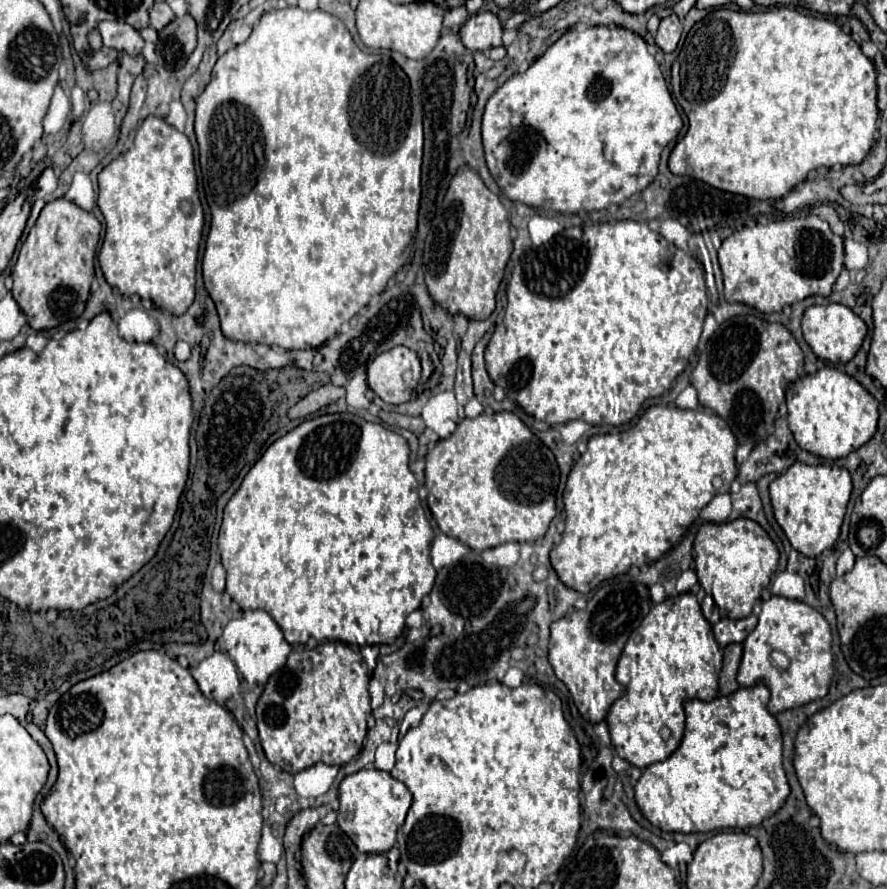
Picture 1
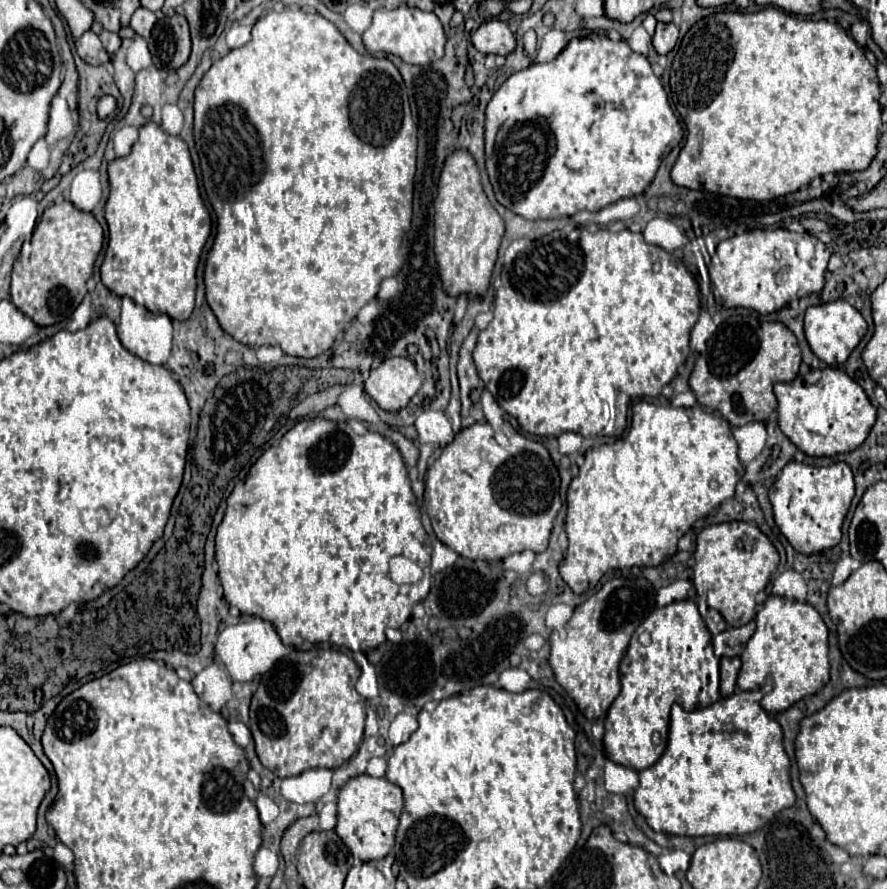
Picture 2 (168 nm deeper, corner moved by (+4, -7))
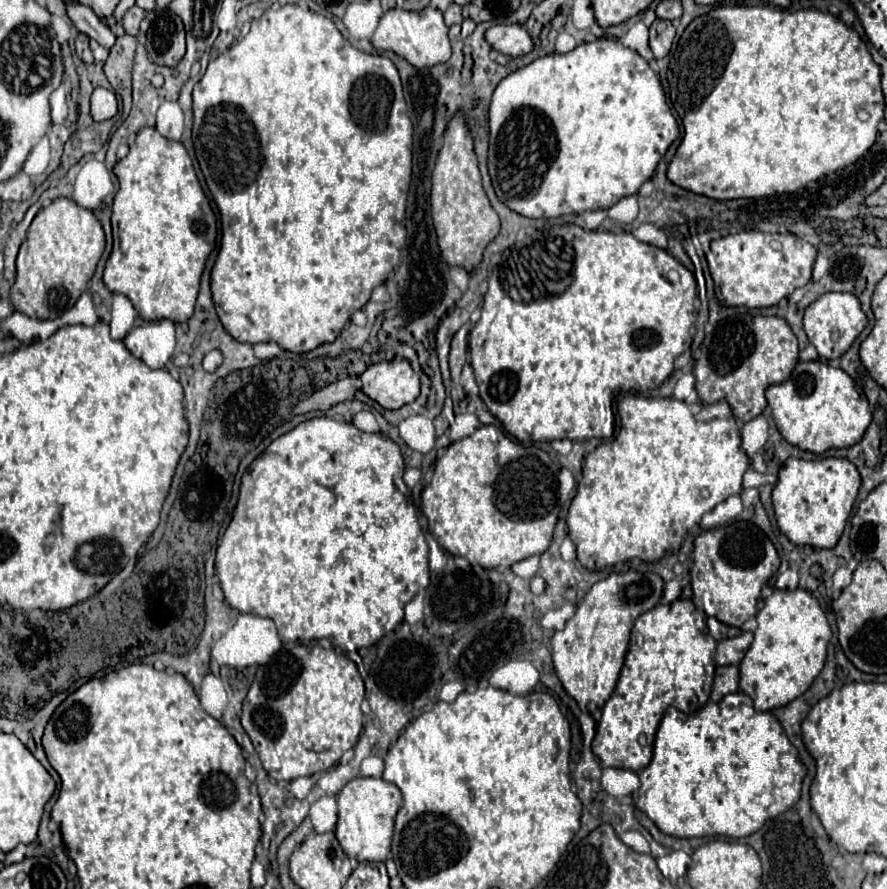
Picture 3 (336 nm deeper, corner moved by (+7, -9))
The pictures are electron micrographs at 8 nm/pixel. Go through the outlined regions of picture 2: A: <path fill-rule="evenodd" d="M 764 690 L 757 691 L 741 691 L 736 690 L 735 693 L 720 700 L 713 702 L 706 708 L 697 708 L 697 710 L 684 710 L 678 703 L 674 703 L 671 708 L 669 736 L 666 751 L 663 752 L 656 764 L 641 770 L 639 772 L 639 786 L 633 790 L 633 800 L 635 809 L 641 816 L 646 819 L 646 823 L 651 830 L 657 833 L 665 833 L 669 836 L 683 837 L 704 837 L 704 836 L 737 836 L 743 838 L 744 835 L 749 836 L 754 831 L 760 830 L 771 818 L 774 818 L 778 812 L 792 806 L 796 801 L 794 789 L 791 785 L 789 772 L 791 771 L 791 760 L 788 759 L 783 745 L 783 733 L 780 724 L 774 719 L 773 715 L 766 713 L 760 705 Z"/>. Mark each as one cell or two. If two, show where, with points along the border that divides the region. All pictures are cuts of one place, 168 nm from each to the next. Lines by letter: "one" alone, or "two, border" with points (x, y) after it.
A: one

